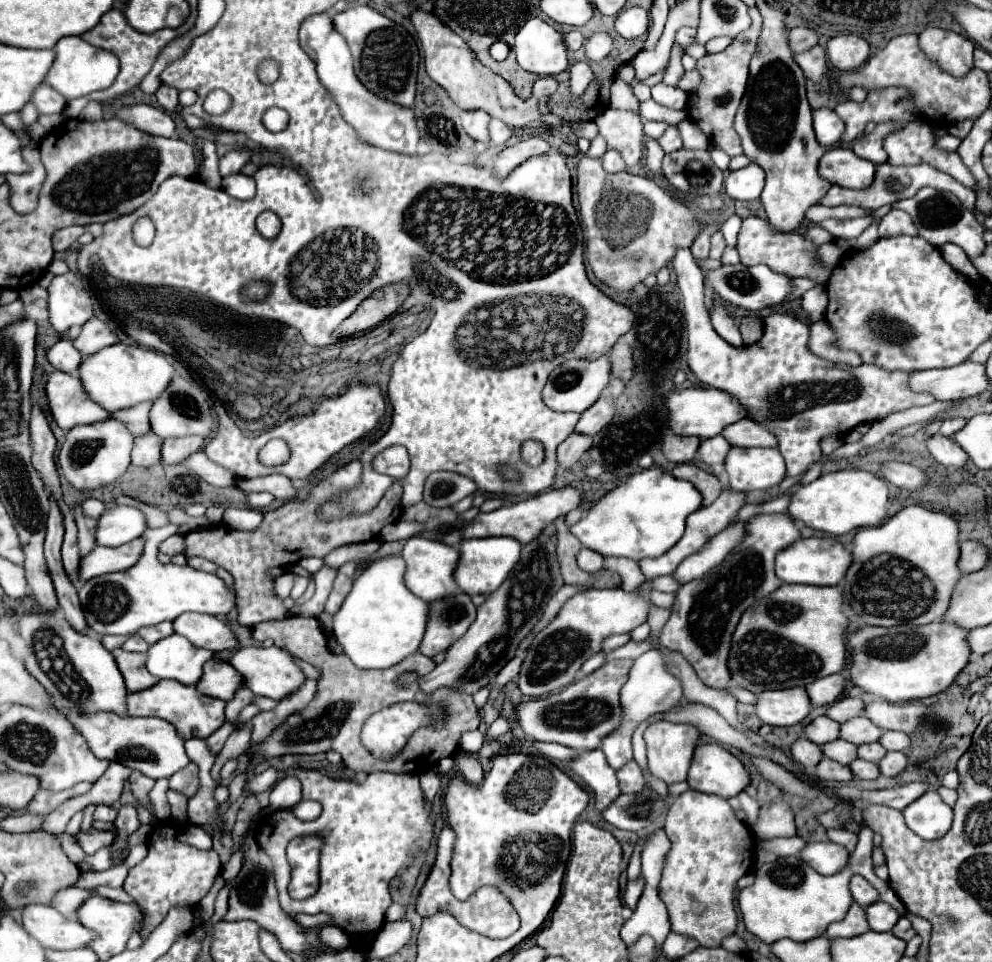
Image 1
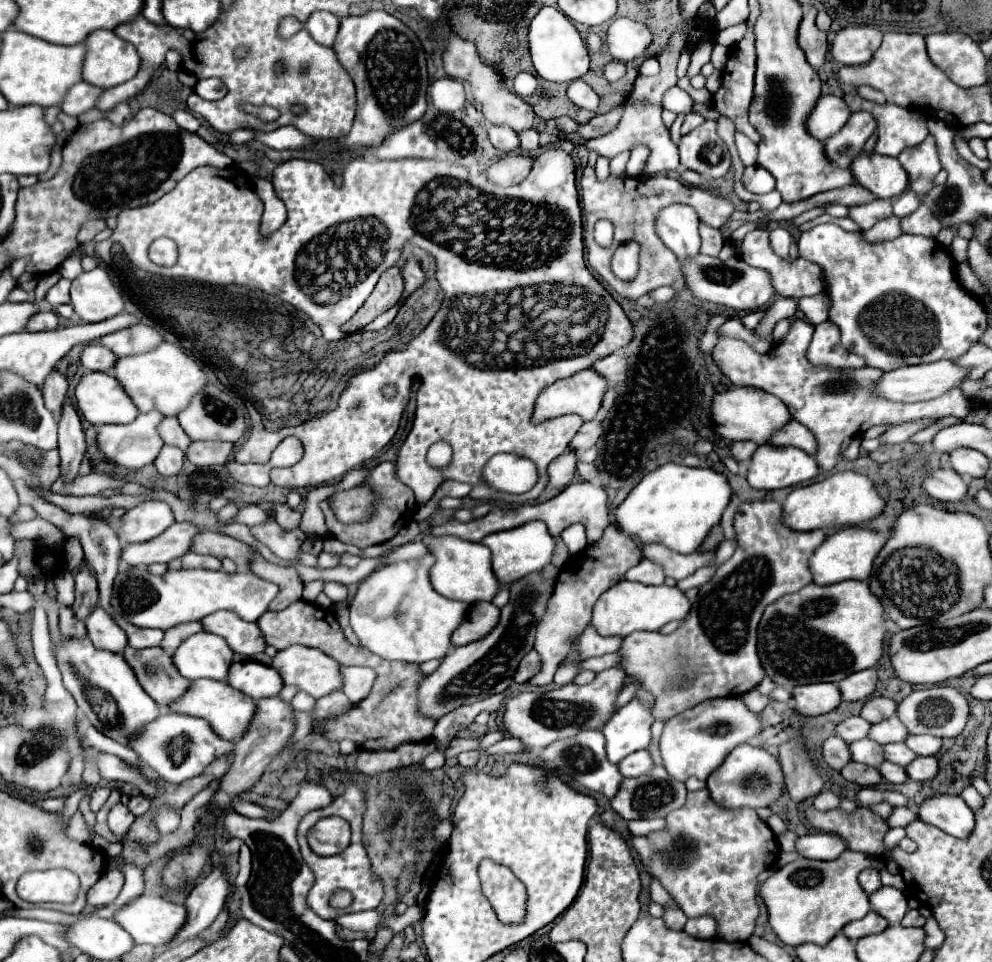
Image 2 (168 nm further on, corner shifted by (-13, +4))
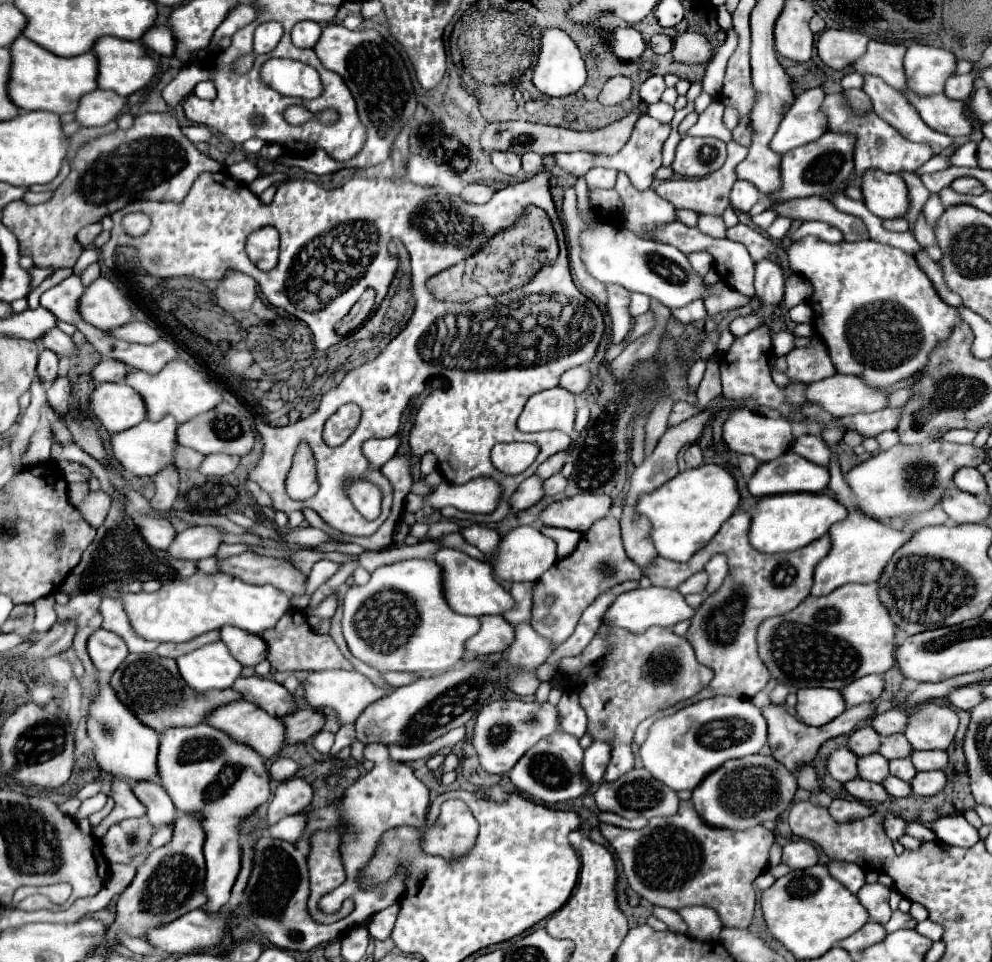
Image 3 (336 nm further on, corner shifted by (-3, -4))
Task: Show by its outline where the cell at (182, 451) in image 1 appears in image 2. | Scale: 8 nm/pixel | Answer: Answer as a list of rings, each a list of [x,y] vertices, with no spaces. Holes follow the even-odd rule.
[[[194,441],[192,449],[188,449],[186,459],[194,465],[210,467],[210,465],[226,465],[232,459],[232,443],[218,443],[218,441]]]

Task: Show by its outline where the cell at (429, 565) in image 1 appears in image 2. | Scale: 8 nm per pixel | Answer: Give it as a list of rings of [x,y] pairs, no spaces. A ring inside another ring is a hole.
[[[424,537],[426,543],[432,549],[432,555],[436,557],[436,565],[430,569],[430,581],[432,587],[454,601],[464,601],[468,605],[480,603],[480,601],[492,601],[494,595],[500,591],[500,583],[492,571],[492,553],[482,543],[470,543],[458,537]]]

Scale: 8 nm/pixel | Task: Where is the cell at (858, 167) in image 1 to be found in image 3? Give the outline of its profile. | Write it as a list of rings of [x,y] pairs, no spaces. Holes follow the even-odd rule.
[[[868,169],[860,177],[860,189],[866,207],[882,219],[902,217],[908,209],[908,189],[900,175]]]

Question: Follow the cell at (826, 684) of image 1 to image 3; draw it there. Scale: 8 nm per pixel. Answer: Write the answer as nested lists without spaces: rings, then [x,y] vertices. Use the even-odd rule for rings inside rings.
[[[866,675],[846,685],[840,693],[846,705],[852,707],[852,705],[862,705],[862,703],[870,703],[878,699],[882,693],[882,687],[884,687],[884,681],[880,675]]]

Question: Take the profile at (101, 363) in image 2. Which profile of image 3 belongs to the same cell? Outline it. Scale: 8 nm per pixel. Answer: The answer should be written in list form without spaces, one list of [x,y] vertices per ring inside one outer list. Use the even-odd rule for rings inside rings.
[[[102,359],[98,365],[92,367],[90,375],[96,383],[104,383],[104,381],[112,381],[112,383],[122,383],[126,377],[126,365],[122,365],[120,361],[110,361],[110,359]]]

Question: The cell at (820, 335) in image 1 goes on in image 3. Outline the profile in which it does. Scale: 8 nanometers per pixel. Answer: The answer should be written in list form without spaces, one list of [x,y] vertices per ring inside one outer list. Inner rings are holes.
[[[810,337],[806,347],[796,347],[788,355],[788,379],[790,381],[804,381],[814,383],[836,373],[826,345],[818,337]]]

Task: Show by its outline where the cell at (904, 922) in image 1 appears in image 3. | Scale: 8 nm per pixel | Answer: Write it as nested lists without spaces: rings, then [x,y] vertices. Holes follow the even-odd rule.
[[[894,911],[892,919],[884,925],[888,933],[894,933],[898,929],[914,929],[914,927],[916,927],[916,919],[910,913],[902,913],[902,911]]]

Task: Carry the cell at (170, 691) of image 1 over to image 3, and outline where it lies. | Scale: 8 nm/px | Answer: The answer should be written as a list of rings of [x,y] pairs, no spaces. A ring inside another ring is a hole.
[[[234,701],[230,705],[220,705],[218,709],[210,711],[204,719],[208,725],[214,725],[214,729],[222,729],[224,733],[230,733],[230,737],[234,737],[238,743],[250,745],[256,753],[260,753],[264,759],[274,757],[276,753],[280,753],[282,749],[282,741],[284,741],[284,725],[278,717],[268,715],[266,711],[262,711],[260,707],[248,703],[248,701]]]

